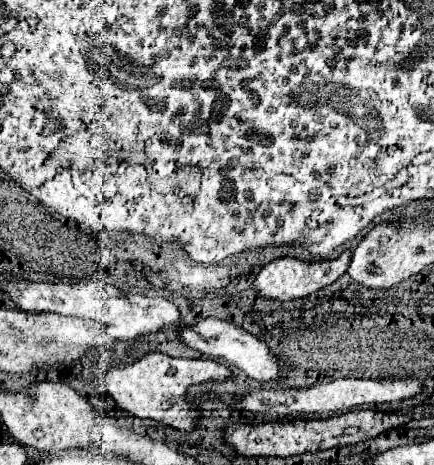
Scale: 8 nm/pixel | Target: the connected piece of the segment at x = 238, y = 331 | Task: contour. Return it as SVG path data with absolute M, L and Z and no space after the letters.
M200 318L200 322L192 328L180 328L180 336L182 336L184 344L188 344L190 348L194 348L194 350L198 350L206 356L222 358L222 360L230 362L232 366L240 368L242 372L246 372L246 376L258 380L258 382L274 382L274 380L286 378L286 374L282 374L280 360L268 350L268 346L262 340L258 340L250 332L246 332L240 326L234 326L226 320Z

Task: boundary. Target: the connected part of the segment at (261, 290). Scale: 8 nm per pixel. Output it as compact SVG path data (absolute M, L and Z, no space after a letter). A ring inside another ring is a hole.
M350 250L342 252L340 258L336 260L316 260L316 262L302 262L296 258L278 258L270 264L266 264L260 274L254 280L254 288L258 290L258 294L266 300L278 300L278 302L288 302L288 300L296 300L296 298L306 298L322 288L326 288L328 284L332 284L334 280L338 280L346 268L350 264Z

